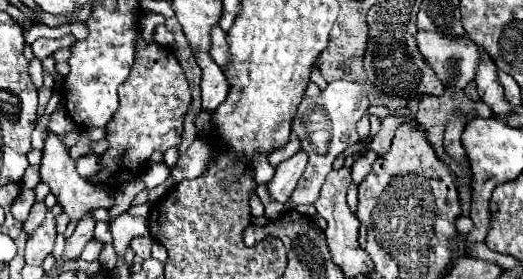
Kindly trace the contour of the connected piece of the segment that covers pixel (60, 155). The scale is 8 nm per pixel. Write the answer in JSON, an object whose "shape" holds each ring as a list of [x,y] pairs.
{"shape":[[[48,130],[48,136],[44,140],[44,158],[40,164],[40,178],[46,186],[50,186],[50,192],[58,198],[58,202],[62,204],[62,208],[70,216],[70,220],[80,220],[86,212],[100,208],[100,206],[106,206],[106,208],[114,206],[114,194],[106,186],[98,188],[96,184],[78,176],[76,160],[70,156],[70,150],[64,146],[62,136],[52,130]]]}

